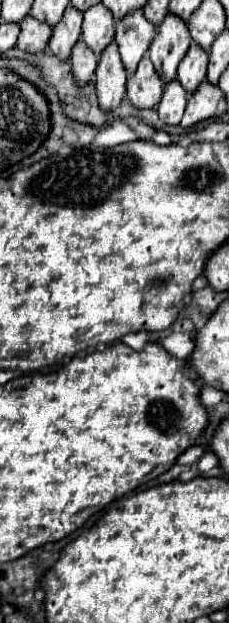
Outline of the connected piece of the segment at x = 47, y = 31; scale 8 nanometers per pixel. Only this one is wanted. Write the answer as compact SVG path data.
M26 16L20 22L20 36L18 36L16 46L24 52L36 54L48 46L50 36L52 36L52 28L46 22L40 22L40 20L34 20L32 16Z

